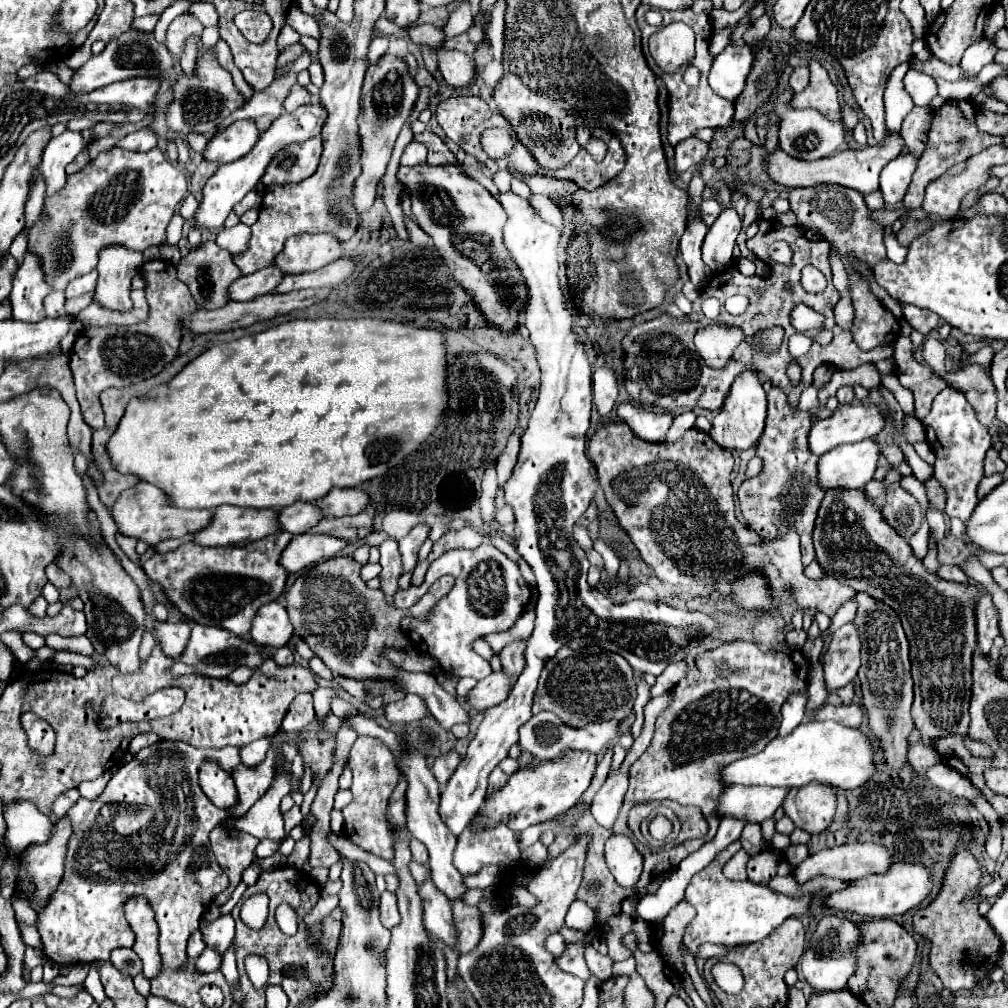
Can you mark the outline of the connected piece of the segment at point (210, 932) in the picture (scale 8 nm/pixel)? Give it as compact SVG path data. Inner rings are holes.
M232 915L218 917L218 919L209 923L202 920L199 928L202 931L202 939L204 939L206 947L216 949L220 955L224 955L228 951L228 947L232 945L232 939L234 939L234 919L232 919Z

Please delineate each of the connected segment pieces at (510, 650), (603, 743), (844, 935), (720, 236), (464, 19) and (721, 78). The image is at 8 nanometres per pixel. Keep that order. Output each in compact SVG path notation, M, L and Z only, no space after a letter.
M518 641L518 643L510 643L508 647L504 647L498 655L502 661L502 671L508 677L516 677L522 671L524 665L524 645L526 641Z
M538 713L532 715L528 723L524 723L520 727L520 745L528 745L528 751L538 757L540 761L548 761L548 759L556 759L560 757L560 753L564 749L580 749L580 751L590 751L590 753L604 753L606 747L610 747L616 737L620 735L620 721L602 721L602 723L592 723L586 725L582 729L572 729L568 725L564 725L554 713Z
M824 915L810 939L810 947L800 959L804 979L816 991L840 991L856 973L856 947L860 943L860 927L844 915Z
M732 207L722 209L720 217L708 229L702 241L702 259L714 273L720 269L728 269L728 265L732 265L732 249L740 229L740 217Z
M470 3L460 4L448 18L446 27L443 28L446 38L458 36L467 31L474 21Z
M728 45L724 53L720 53L710 69L708 81L710 87L724 99L734 101L746 83L746 77L750 73L752 65L752 53L748 45Z

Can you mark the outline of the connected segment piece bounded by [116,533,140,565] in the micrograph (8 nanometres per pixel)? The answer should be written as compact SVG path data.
M116 533L116 540L117 543L120 545L121 549L131 559L132 563L140 565L140 555L138 555L135 550L137 540L127 536L125 537L120 533Z

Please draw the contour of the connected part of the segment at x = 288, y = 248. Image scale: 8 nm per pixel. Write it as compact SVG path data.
M330 233L318 235L296 235L290 237L282 253L274 259L274 265L284 273L316 271L342 257L342 243Z

